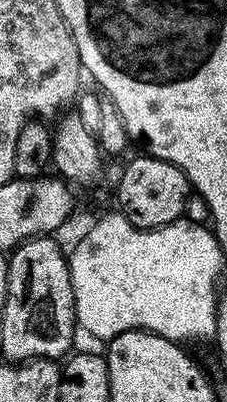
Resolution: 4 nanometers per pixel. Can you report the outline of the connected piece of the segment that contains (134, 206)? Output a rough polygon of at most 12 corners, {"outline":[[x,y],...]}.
{"outline":[[140,155],[121,173],[120,212],[137,229],[182,220],[187,175]]}

